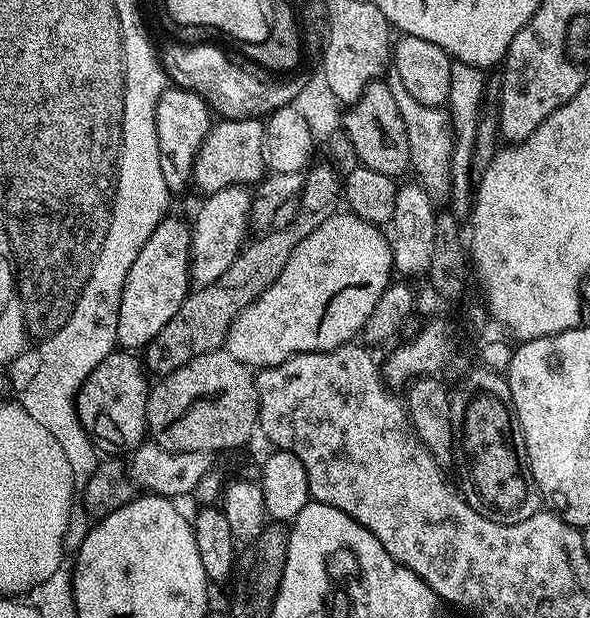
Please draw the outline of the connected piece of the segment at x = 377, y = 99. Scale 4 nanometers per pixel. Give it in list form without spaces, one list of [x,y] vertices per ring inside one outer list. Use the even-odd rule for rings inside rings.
[[[380,79],[365,87],[361,99],[354,101],[342,114],[341,128],[353,142],[360,165],[394,178],[408,172],[411,163],[409,135],[405,131],[405,119],[401,119],[401,111],[397,111],[397,99],[393,99],[393,91],[386,80]]]

